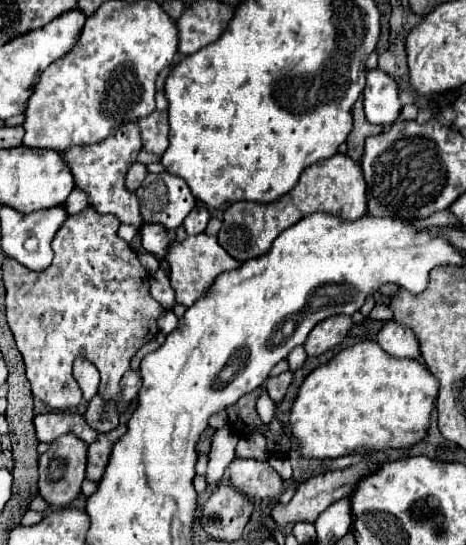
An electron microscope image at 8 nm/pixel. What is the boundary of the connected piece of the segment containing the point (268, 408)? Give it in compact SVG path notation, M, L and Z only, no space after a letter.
M267 392L261 394L259 402L257 402L257 412L259 412L259 418L261 422L271 422L273 414L275 414L275 404L271 402L271 398L267 396Z

